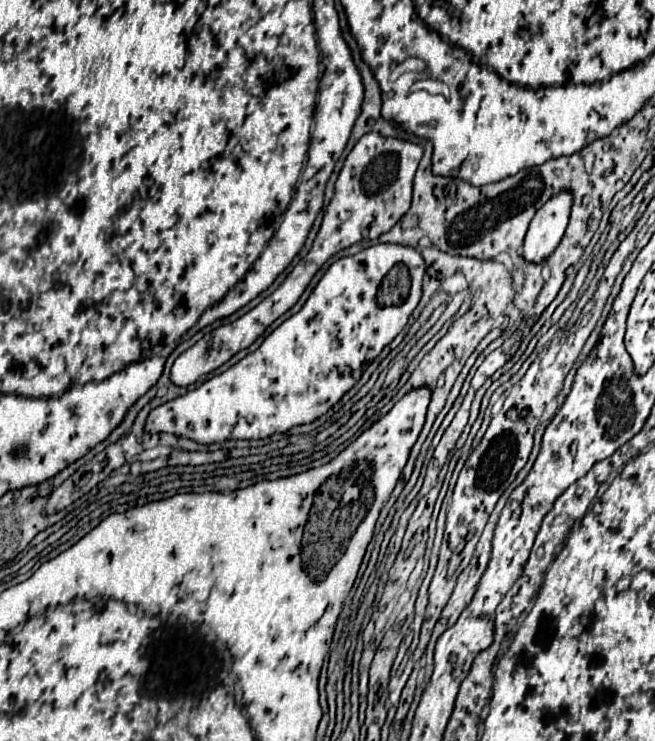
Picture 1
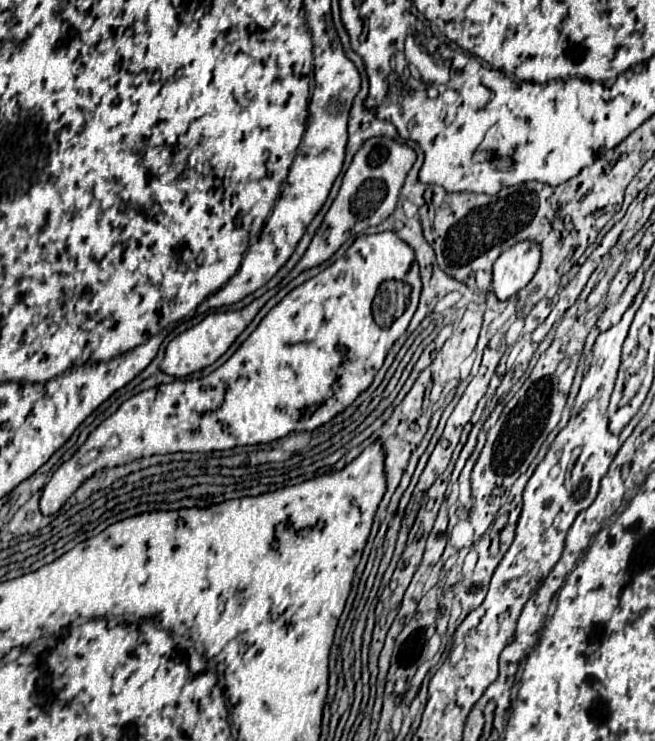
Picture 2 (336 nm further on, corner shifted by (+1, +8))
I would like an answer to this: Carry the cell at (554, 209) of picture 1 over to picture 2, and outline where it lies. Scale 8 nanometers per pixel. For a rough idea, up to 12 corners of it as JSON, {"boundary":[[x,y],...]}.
{"boundary":[[519,241],[493,265],[493,293],[505,301],[541,263],[537,241]]}

